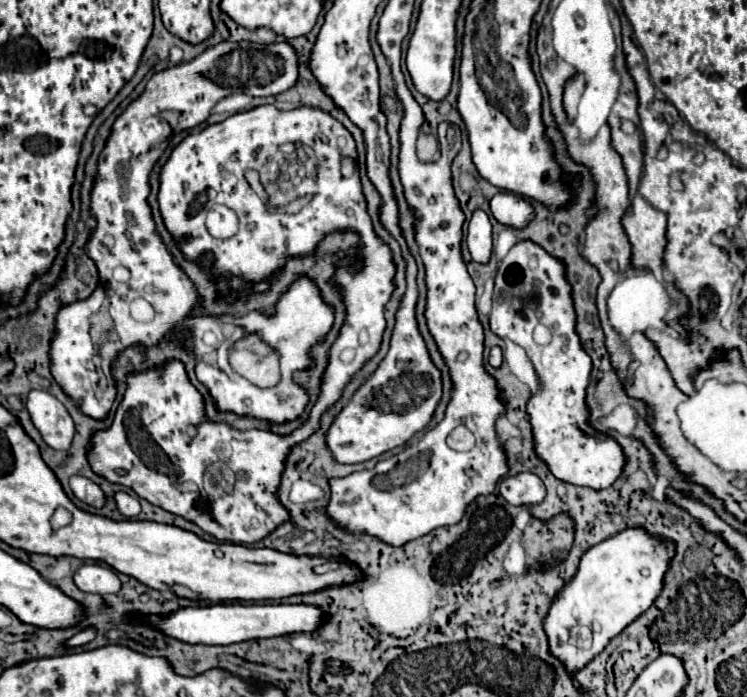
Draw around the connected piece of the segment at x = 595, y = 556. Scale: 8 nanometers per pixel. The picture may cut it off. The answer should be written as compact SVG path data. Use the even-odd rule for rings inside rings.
M644 528L622 530L616 536L592 546L582 556L576 576L552 602L544 622L550 652L566 664L570 674L586 666L604 650L610 638L620 634L630 622L652 606L664 586L664 574L674 556L676 544L672 540L652 536ZM584 630L590 632L588 640L582 634Z

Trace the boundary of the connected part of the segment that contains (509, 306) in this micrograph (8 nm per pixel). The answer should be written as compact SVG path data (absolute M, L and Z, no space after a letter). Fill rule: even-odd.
M520 240L514 244L504 260L500 262L500 268L496 272L496 284L492 294L492 312L490 312L490 328L496 336L508 338L514 344L522 346L532 360L538 378L540 378L540 390L530 398L528 402L528 414L534 428L534 440L536 440L536 452L538 456L548 464L550 472L560 478L562 482L590 486L590 488L608 488L612 486L618 476L624 470L626 456L620 444L604 432L598 432L590 426L590 410L586 406L586 388L592 372L592 360L584 352L580 344L580 336L576 336L576 312L572 308L572 286L566 280L566 268L562 260L556 260L556 256L544 252L538 244L532 240ZM538 324L544 324L552 332L552 342L548 342L544 348L548 348L548 360L540 360L540 344L532 340L532 332Z

